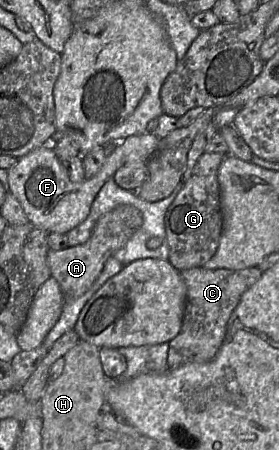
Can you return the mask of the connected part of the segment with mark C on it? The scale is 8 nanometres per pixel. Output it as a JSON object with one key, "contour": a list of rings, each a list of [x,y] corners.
{"contour":[[[254,266],[239,270],[194,267],[182,270],[180,274],[187,289],[186,305],[181,330],[168,343],[168,369],[175,369],[186,363],[208,362],[216,356],[225,339],[232,312],[242,295],[263,273]]]}

